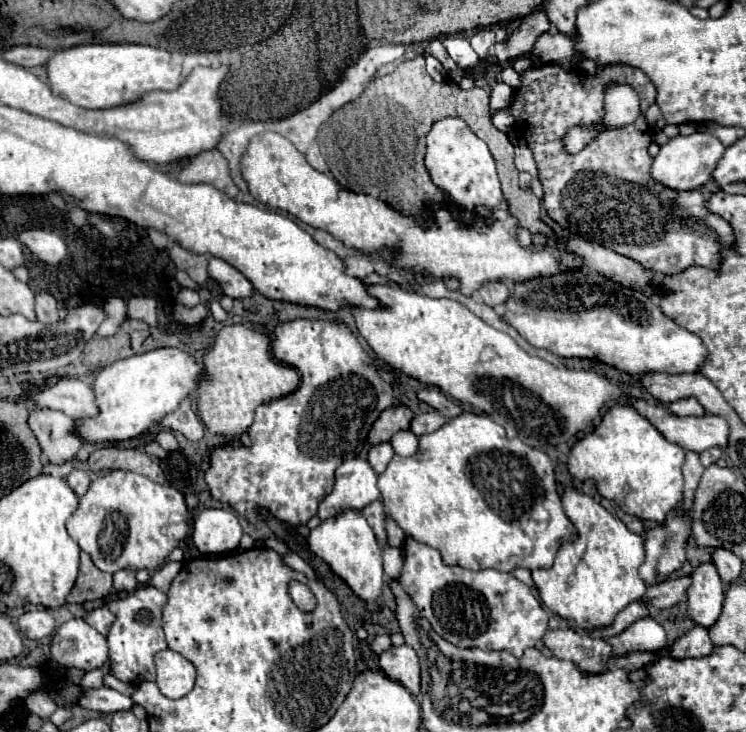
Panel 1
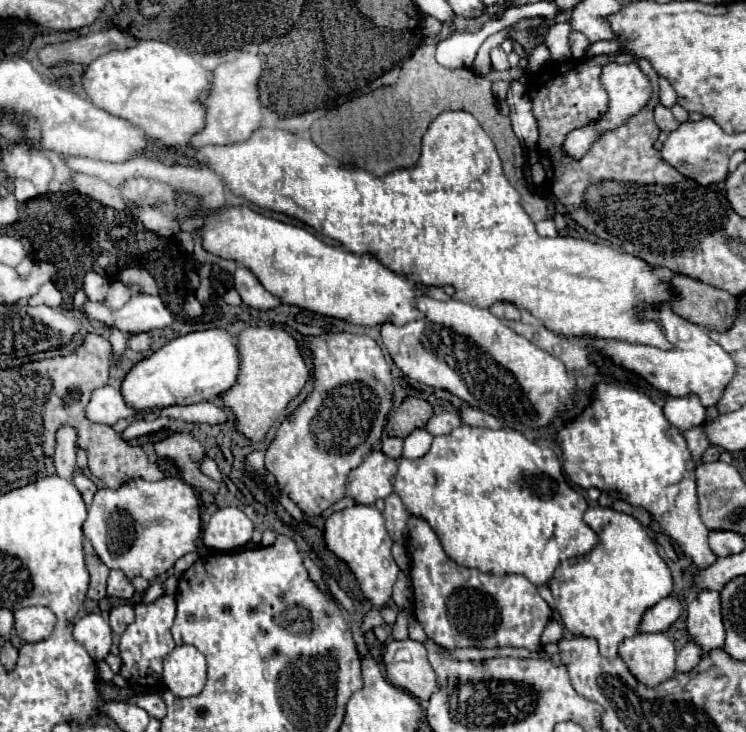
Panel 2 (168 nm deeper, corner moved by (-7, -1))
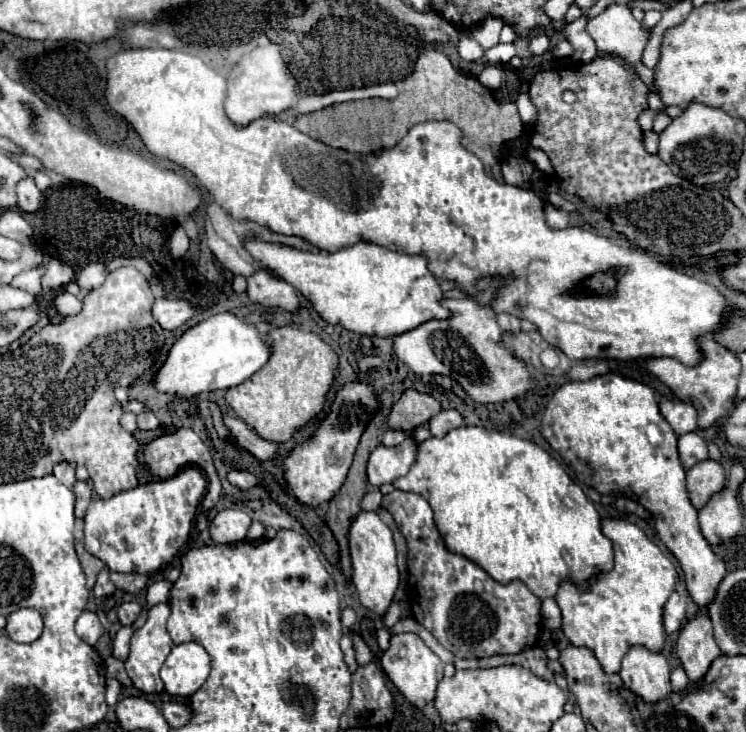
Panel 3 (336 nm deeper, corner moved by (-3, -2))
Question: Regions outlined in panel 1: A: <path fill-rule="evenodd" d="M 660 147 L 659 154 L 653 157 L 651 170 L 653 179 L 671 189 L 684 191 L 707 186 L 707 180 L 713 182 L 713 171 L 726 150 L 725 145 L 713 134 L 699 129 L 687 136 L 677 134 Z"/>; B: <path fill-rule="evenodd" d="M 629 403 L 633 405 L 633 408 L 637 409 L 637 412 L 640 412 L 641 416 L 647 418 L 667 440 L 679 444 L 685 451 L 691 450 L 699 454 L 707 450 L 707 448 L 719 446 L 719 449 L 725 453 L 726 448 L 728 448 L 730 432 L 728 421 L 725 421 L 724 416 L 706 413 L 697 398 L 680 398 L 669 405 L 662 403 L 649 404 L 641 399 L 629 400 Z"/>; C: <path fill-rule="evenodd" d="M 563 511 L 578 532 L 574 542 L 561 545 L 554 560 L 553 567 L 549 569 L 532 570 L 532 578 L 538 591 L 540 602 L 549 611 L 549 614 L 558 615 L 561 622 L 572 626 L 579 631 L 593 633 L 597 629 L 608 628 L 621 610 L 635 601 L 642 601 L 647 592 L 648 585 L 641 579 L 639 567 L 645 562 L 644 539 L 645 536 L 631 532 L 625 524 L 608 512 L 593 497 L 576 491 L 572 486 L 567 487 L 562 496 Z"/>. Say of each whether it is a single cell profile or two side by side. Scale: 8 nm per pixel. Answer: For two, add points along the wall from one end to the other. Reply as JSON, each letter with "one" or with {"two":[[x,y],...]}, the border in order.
{"A":"one","B":{"two":[[668,405],[667,408],[674,415],[697,416],[705,414]]},"C":"one"}

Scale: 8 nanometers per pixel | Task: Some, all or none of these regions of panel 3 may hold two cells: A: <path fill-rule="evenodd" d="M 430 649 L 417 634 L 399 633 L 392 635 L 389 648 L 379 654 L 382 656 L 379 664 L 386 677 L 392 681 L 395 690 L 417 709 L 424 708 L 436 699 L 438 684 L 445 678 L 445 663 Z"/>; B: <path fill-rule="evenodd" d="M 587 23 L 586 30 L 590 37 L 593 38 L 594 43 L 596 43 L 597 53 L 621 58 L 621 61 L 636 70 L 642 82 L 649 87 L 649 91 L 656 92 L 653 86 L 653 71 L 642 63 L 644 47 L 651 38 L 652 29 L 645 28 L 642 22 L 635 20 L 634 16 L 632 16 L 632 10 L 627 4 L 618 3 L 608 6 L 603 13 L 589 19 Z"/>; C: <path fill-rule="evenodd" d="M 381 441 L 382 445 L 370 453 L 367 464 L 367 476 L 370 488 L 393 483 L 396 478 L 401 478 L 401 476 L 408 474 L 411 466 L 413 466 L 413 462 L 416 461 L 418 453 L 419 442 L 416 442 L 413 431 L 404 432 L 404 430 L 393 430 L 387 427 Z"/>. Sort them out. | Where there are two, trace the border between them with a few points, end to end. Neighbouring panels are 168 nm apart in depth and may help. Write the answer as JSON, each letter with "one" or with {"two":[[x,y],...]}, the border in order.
{"A":"one","B":"one","C":{"two":[[407,432],[404,439],[397,444],[390,446],[382,445]]}}

